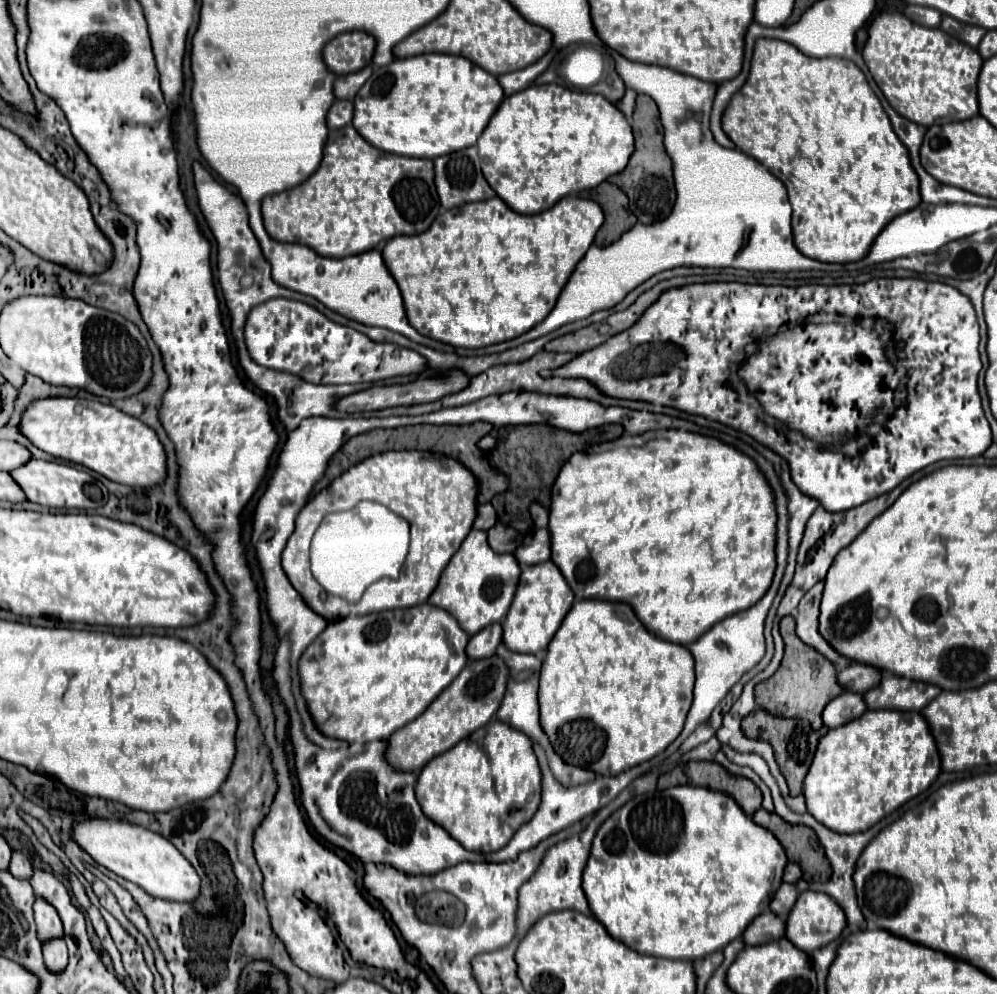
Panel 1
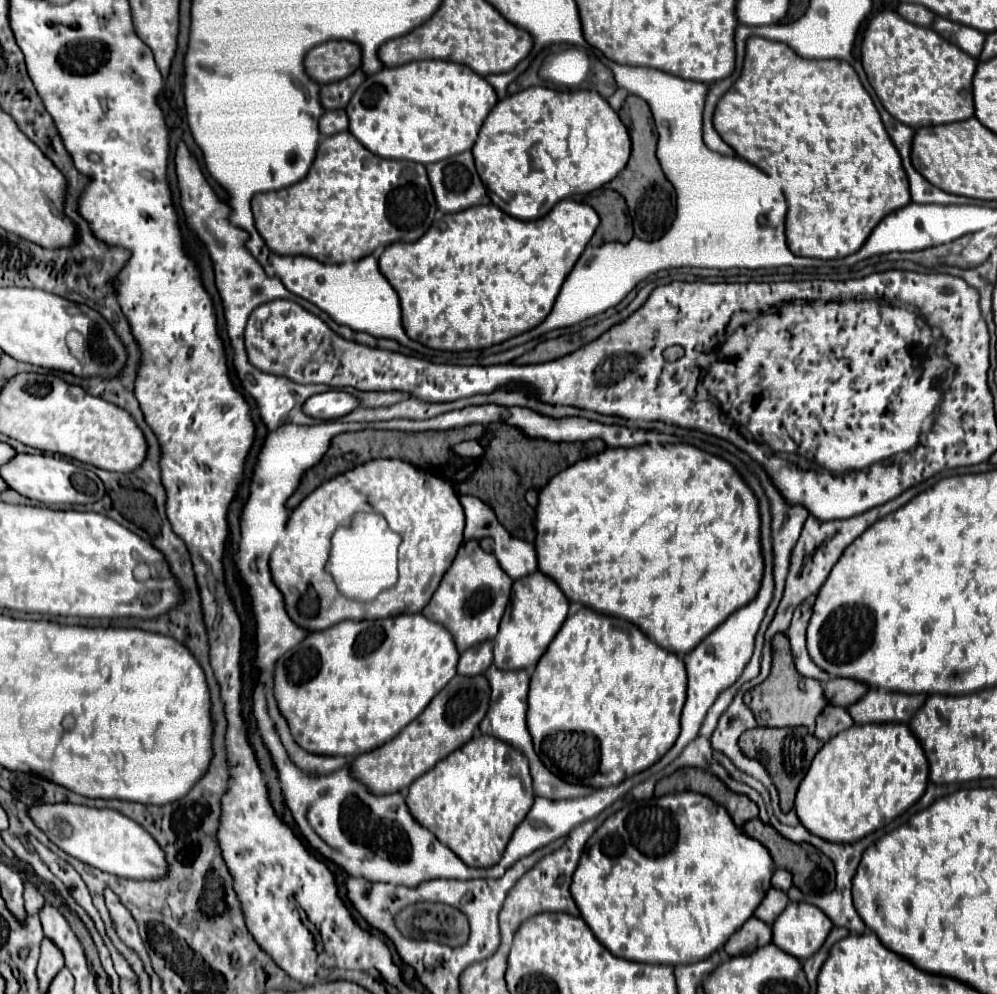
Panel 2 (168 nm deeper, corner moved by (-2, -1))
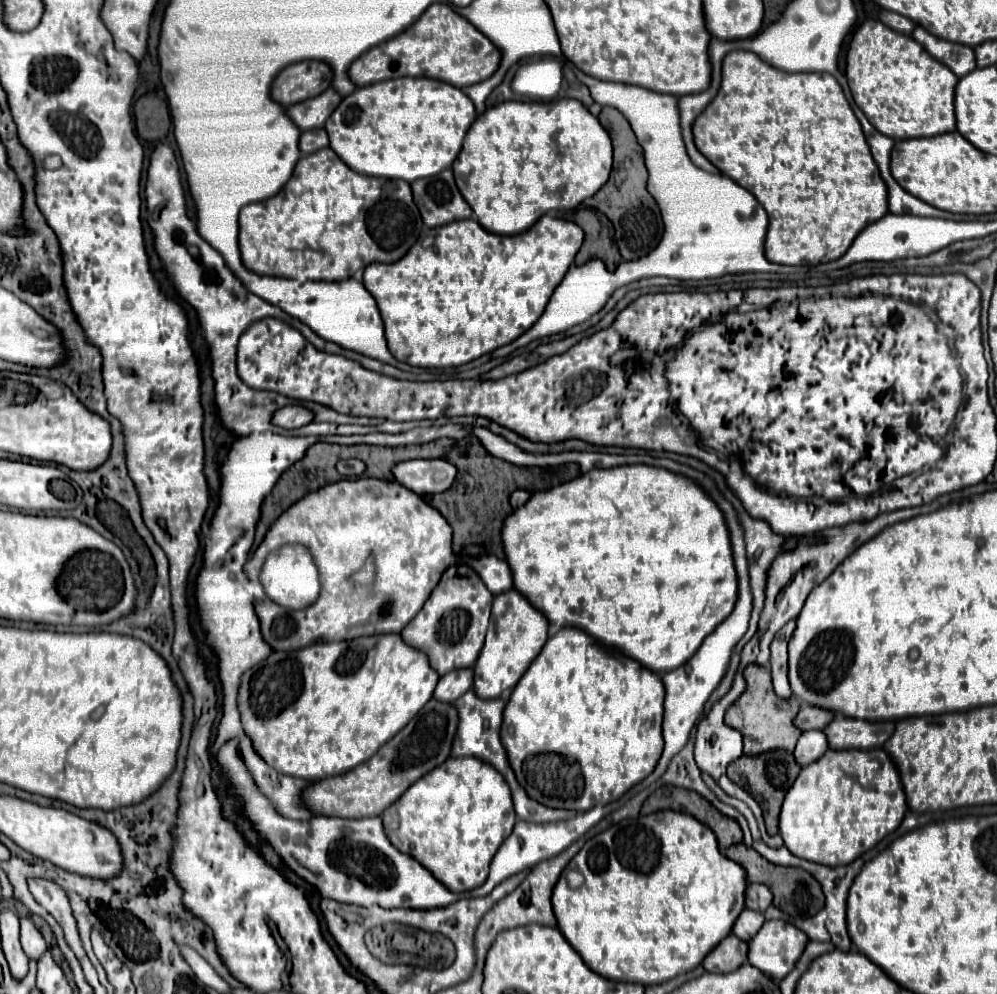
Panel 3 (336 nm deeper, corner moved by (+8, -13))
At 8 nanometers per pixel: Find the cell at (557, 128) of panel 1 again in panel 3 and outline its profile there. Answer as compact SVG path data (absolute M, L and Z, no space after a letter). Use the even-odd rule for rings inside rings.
M565 97L555 101L505 101L487 109L469 127L459 159L455 159L451 169L463 199L473 209L481 227L497 235L515 235L544 214L575 209L583 199L593 197L607 183L611 161L611 139L597 117L581 101Z

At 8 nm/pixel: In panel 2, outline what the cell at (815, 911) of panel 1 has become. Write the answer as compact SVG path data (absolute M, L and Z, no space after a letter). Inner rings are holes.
M789 903L773 923L773 943L805 961L821 949L831 929L833 921L817 905Z

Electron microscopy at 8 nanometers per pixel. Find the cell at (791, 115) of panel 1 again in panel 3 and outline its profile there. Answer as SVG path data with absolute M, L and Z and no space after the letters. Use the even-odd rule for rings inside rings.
M731 51L723 59L723 75L721 75L721 87L715 99L705 107L705 111L695 119L693 123L693 141L695 147L727 177L731 177L737 185L745 187L749 193L755 195L755 199L765 207L769 215L769 229L765 237L765 257L771 263L781 263L781 265L819 265L827 261L839 259L853 239L869 225L887 215L887 187L879 175L879 169L871 157L871 151L867 147L865 135L861 131L861 125L851 111L841 85L835 81L833 75L829 73L785 73L779 71L765 61L761 61L755 53L751 51Z

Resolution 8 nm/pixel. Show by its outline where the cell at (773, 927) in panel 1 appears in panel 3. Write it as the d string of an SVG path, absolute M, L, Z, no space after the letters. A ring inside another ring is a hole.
M729 935L707 955L707 959L703 959L701 965L709 973L735 971L737 967L741 967L747 961L747 951L749 949L745 941L737 939L735 935Z

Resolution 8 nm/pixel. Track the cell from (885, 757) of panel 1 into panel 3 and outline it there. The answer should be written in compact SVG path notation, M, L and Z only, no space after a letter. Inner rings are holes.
M829 749L819 761L801 769L799 777L787 791L779 817L779 835L783 837L787 849L801 859L825 863L827 867L847 865L855 861L861 853L875 847L885 835L893 833L901 825L905 811L907 811L907 801L899 773L883 749L871 749L871 751Z

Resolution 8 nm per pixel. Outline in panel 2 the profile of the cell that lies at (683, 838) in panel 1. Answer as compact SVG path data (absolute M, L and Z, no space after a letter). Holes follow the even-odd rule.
M681 791L681 793L669 793L663 797L653 797L647 801L631 801L625 805L621 811L613 813L605 823L593 833L593 837L587 841L587 847L583 851L581 863L577 871L573 873L573 883L571 883L571 895L581 911L581 917L585 923L591 927L595 937L615 955L621 959L629 961L643 961L643 963L663 963L663 965L687 965L687 963L697 963L711 953L719 951L725 941L741 929L741 925L753 917L755 909L763 901L767 889L771 889L771 877L773 877L773 859L767 851L765 845L757 843L757 839L749 839L741 829L735 827L733 819L729 817L727 809L713 803L711 797L693 793L693 791Z

